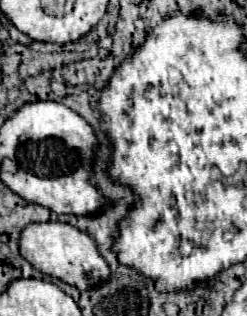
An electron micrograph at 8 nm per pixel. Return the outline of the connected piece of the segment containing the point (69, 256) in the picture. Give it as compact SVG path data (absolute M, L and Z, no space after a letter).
M28 224L20 238L20 254L40 272L60 278L62 282L76 286L78 290L90 290L92 286L100 286L110 278L110 268L106 260L100 256L96 242L90 238L88 232L70 224Z

